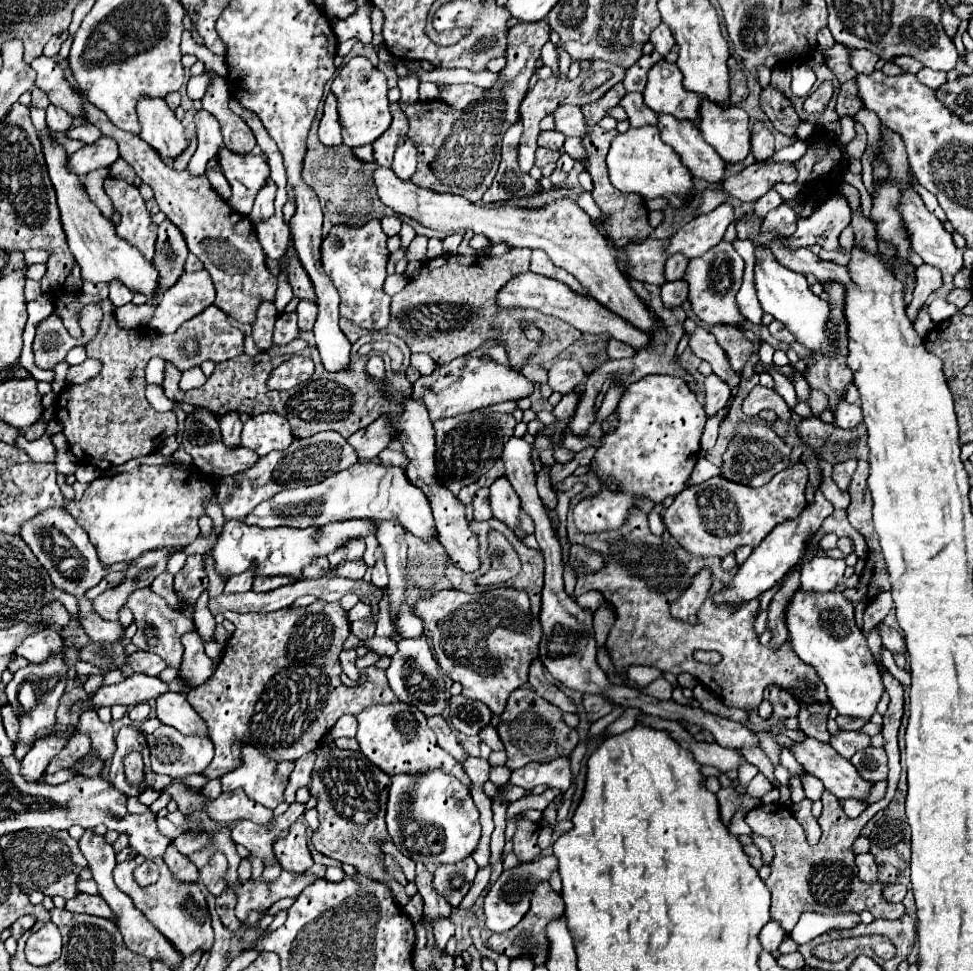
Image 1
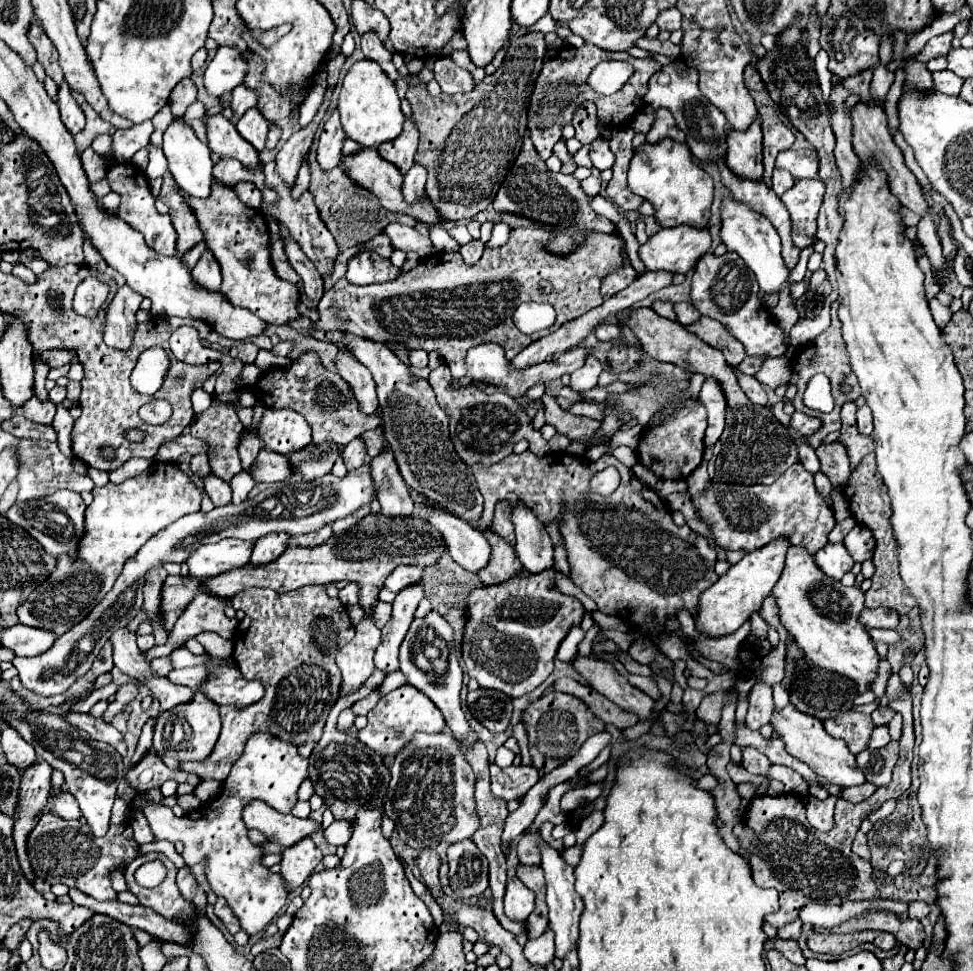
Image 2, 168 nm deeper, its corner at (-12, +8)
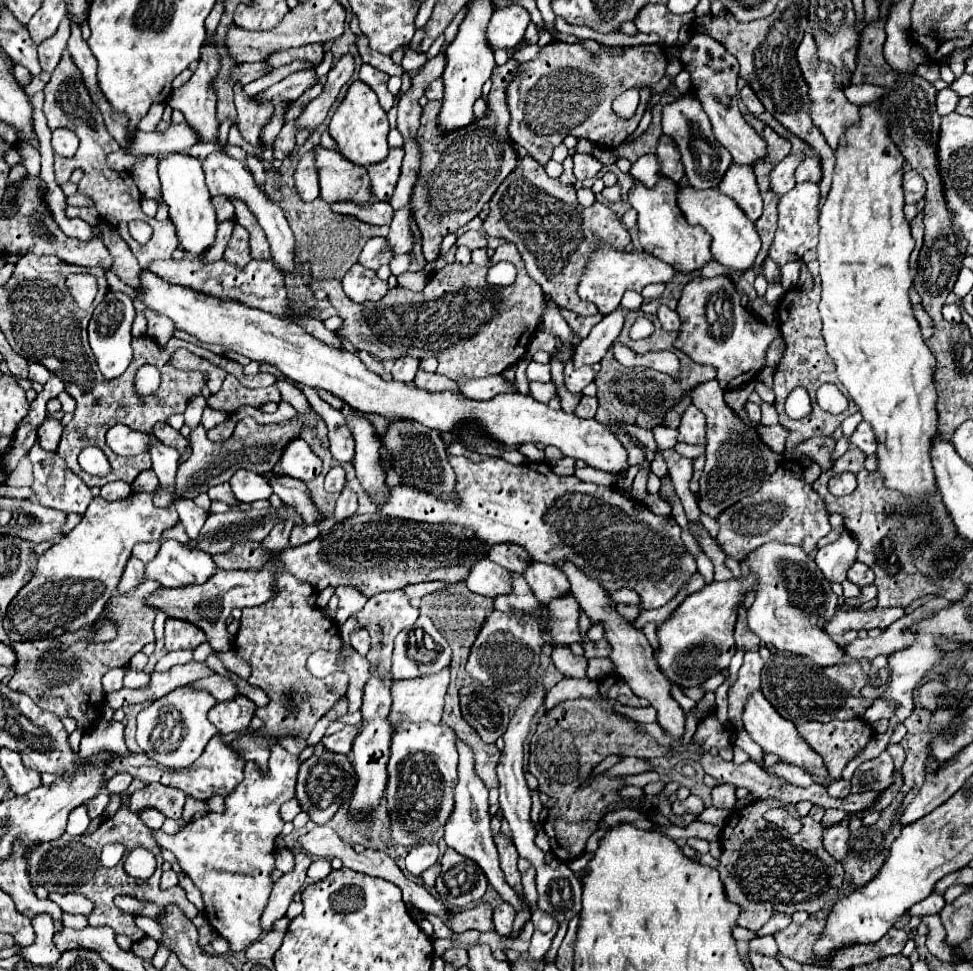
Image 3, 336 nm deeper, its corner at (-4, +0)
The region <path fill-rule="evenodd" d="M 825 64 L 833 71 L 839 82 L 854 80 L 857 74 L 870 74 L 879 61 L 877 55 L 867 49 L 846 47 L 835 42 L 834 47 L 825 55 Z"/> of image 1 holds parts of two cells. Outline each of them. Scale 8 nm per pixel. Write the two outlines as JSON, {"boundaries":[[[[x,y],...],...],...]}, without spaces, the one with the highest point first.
{"boundaries":[[[[835,42],[834,47],[824,57],[826,67],[833,71],[839,82],[854,80],[858,74],[848,62],[848,47],[846,45]]],[[[848,47],[848,62],[858,74],[870,74],[875,70],[875,63],[879,60],[877,55],[867,49]]]]}

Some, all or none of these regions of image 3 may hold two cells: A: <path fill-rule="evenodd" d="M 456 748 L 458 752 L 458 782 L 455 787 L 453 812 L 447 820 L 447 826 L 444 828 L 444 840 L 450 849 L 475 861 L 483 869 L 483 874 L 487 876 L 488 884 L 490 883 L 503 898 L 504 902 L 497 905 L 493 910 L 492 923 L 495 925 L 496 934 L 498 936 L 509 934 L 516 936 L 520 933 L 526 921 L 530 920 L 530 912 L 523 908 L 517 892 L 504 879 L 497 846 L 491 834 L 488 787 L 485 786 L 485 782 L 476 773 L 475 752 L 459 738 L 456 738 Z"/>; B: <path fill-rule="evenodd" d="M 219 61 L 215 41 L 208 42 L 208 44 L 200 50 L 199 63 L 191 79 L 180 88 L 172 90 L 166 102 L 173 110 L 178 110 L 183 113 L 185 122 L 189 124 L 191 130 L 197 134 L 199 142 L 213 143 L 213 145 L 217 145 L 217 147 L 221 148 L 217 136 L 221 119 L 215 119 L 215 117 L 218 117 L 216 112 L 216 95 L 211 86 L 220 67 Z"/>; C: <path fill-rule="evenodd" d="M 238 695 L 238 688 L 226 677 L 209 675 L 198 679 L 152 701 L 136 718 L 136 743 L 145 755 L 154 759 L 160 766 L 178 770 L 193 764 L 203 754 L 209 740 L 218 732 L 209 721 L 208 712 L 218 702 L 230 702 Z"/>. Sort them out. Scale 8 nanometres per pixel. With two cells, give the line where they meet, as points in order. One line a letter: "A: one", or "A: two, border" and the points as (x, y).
A: two, border (504, 902), (506, 901), (515, 909), (511, 933)
B: one
C: two, border (185, 686), (204, 689), (218, 701)

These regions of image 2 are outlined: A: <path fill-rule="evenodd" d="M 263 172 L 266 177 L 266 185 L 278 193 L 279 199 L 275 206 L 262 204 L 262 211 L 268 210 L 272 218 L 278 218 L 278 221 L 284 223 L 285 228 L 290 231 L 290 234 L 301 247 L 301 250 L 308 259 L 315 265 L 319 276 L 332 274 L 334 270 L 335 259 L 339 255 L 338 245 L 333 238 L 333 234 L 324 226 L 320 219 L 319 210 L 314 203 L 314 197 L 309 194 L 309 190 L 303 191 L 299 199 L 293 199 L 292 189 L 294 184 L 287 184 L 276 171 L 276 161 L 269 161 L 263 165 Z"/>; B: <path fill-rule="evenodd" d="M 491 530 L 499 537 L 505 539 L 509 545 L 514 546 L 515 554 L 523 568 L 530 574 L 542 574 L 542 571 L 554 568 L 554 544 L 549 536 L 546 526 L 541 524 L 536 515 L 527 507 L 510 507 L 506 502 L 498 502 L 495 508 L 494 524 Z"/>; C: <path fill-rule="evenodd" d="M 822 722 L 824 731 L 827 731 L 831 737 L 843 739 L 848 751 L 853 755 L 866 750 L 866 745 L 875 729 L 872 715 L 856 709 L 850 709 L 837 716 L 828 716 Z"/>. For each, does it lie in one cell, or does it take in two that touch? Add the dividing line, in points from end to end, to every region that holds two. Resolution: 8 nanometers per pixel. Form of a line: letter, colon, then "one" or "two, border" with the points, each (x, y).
A: one
B: two, border (512, 508), (510, 521), (515, 536), (514, 545)
C: one

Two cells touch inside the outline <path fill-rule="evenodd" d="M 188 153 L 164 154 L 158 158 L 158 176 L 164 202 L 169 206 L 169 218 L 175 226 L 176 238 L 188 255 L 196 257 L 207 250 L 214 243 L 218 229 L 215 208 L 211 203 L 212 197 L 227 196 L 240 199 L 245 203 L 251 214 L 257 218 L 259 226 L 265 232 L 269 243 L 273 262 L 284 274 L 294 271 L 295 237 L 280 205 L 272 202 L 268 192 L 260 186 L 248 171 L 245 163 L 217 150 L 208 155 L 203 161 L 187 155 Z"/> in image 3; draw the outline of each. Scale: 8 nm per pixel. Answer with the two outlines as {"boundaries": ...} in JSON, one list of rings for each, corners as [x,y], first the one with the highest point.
{"boundaries":[[[[222,149],[214,151],[201,162],[205,183],[211,196],[227,196],[240,199],[242,203],[245,203],[248,210],[251,210],[251,214],[257,218],[261,229],[265,232],[271,257],[276,267],[284,274],[292,274],[294,271],[295,237],[280,205],[272,202],[268,192],[265,192],[264,187],[255,181],[253,174],[248,171],[245,163],[230,157]]],[[[188,153],[164,154],[158,158],[158,176],[164,202],[169,206],[169,218],[175,226],[176,238],[188,255],[196,257],[214,243],[218,229],[215,208],[211,203],[212,196],[205,183],[202,162]]]]}

